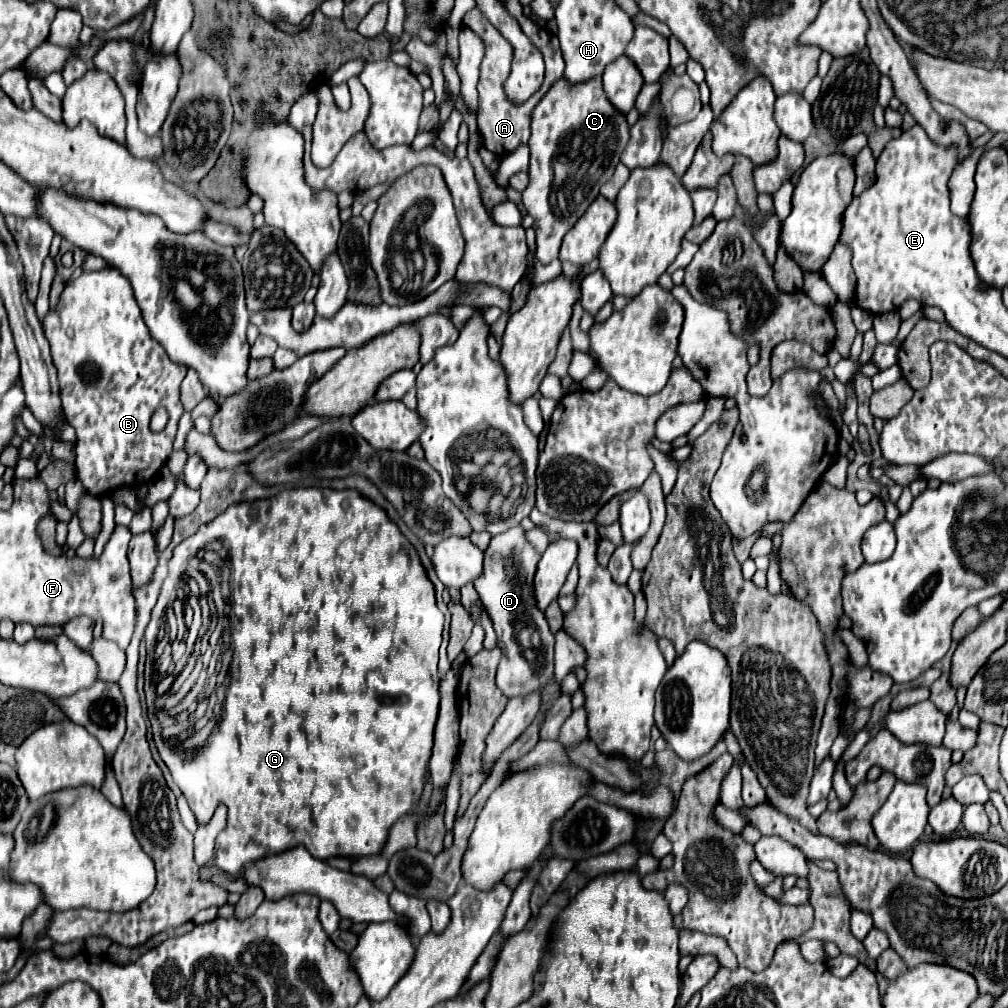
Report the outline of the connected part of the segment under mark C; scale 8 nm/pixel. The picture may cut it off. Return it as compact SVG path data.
M561 78L537 104L529 138L531 162L527 172L531 180L521 194L521 200L527 214L533 218L537 236L535 254L543 264L559 258L563 236L599 196L599 188L613 176L627 142L629 126L625 116L605 98L601 78L593 78L573 88Z

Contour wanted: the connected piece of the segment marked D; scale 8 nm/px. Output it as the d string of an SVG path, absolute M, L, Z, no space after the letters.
M521 526L509 528L507 532L501 532L491 538L487 550L483 552L483 572L479 578L475 578L473 586L481 596L487 614L493 620L499 648L503 652L497 670L499 690L507 698L543 690L543 704L551 704L559 698L557 682L551 684L555 636L549 630L545 614L535 604L533 576L539 560L541 554L525 538L525 530Z

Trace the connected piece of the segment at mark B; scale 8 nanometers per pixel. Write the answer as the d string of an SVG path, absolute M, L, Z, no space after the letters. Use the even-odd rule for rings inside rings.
M117 268L83 272L79 278L65 284L57 308L49 310L41 324L51 346L53 364L59 370L63 410L67 422L77 432L75 470L85 490L89 490L91 496L103 496L121 486L135 486L141 482L145 470L149 482L165 466L173 450L177 422L183 416L179 384L187 366L171 362L163 346L149 336L129 280ZM159 406L169 412L169 424L163 432L153 432L149 420Z

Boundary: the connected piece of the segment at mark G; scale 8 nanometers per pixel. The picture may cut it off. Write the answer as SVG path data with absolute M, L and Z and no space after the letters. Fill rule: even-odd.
M297 488L297 490L285 490L271 500L255 500L251 504L241 502L241 504L229 506L211 524L199 528L199 532L195 536L183 540L173 550L173 558L169 560L169 576L161 586L157 604L151 612L151 622L145 630L147 655L144 677L147 716L151 723L153 740L159 750L159 756L165 762L165 766L169 768L173 782L179 786L181 794L187 798L187 804L193 810L197 824L207 824L219 804L227 806L227 826L217 836L217 854L215 854L215 862L223 872L227 872L229 876L237 876L245 864L261 860L265 856L281 854L281 852L291 850L299 844L305 846L307 852L317 860L327 860L331 856L363 858L363 856L381 854L381 850L385 848L385 842L387 842L389 828L397 822L397 818L409 814L413 810L415 802L421 800L425 776L429 772L427 764L431 758L433 730L435 730L437 712L439 712L437 662L439 662L439 646L443 640L441 634L443 634L443 614L439 612L439 608L435 604L433 584L429 582L415 548L409 544L407 538L403 538L403 534L387 518L383 508L379 508L371 500L359 496L355 490ZM213 540L219 540L227 548L229 564L231 564L231 576L229 576L229 588L231 588L230 643L233 652L229 666L231 682L225 692L221 720L217 722L213 734L209 736L207 748L201 748L197 752L177 754L163 740L161 725L156 716L154 650L157 646L157 634L161 628L161 620L165 616L165 610L177 598L177 588L179 588L179 582L187 570L187 562L193 556L197 556L197 552L203 550L205 544L209 544Z

